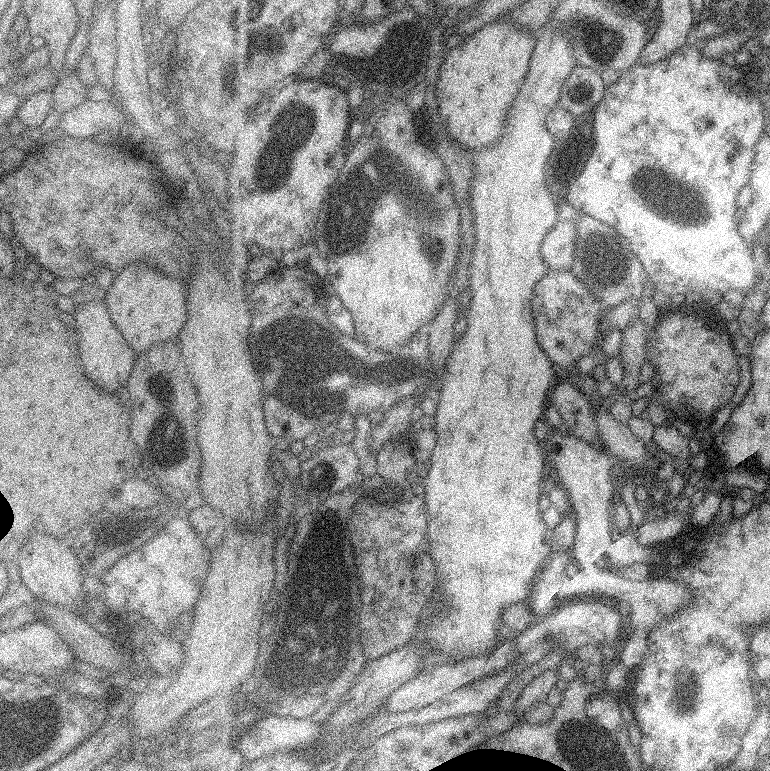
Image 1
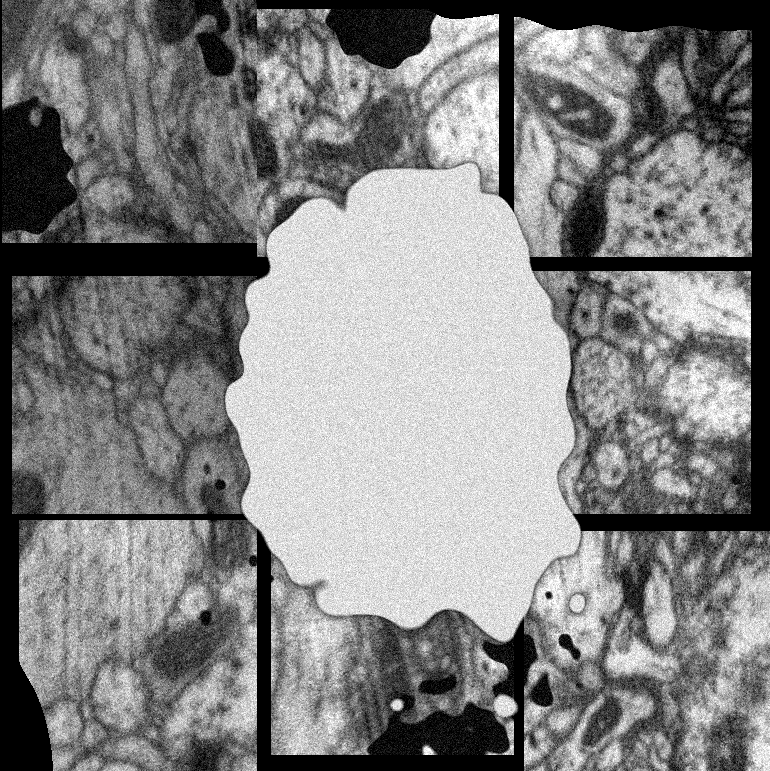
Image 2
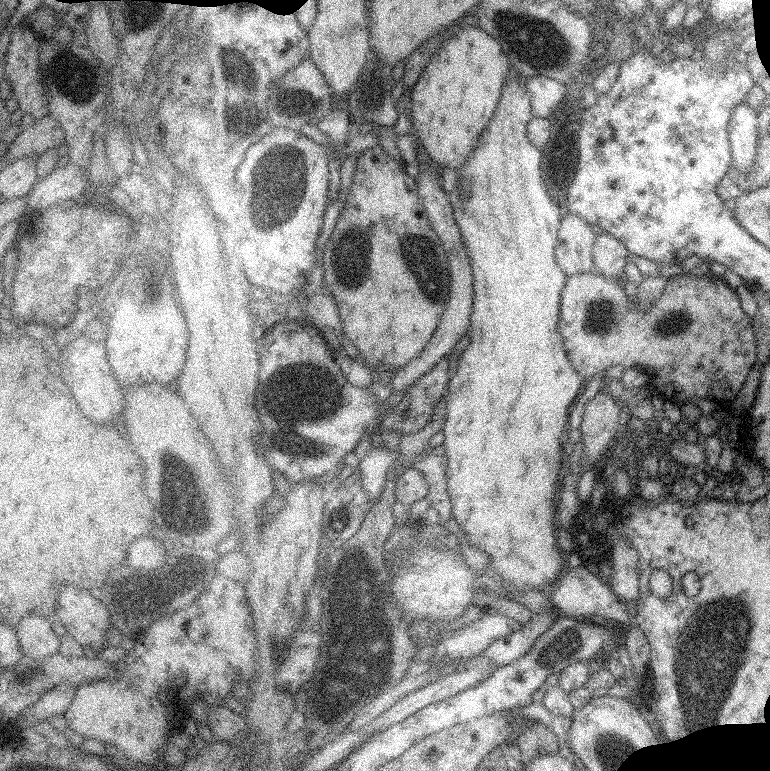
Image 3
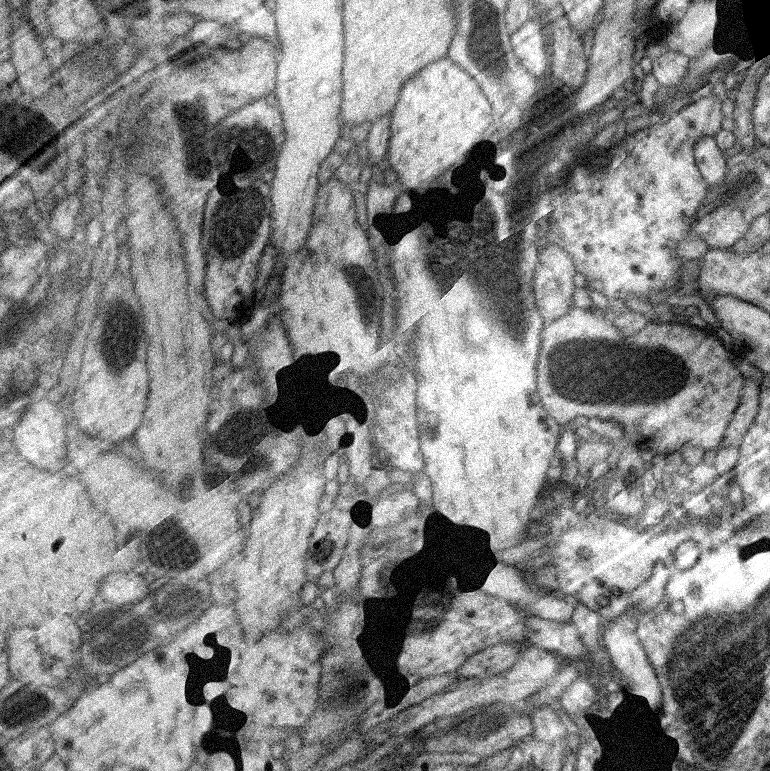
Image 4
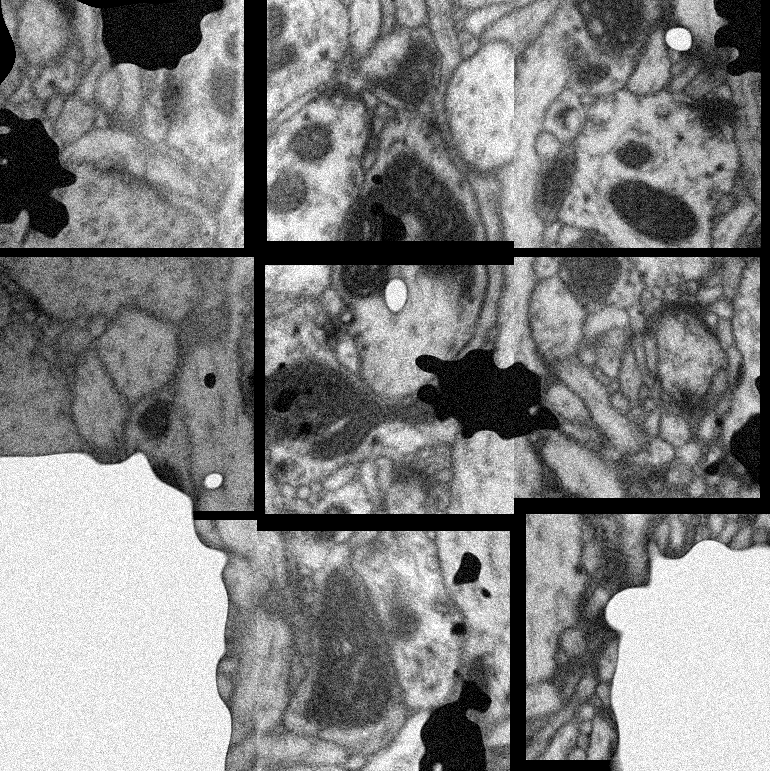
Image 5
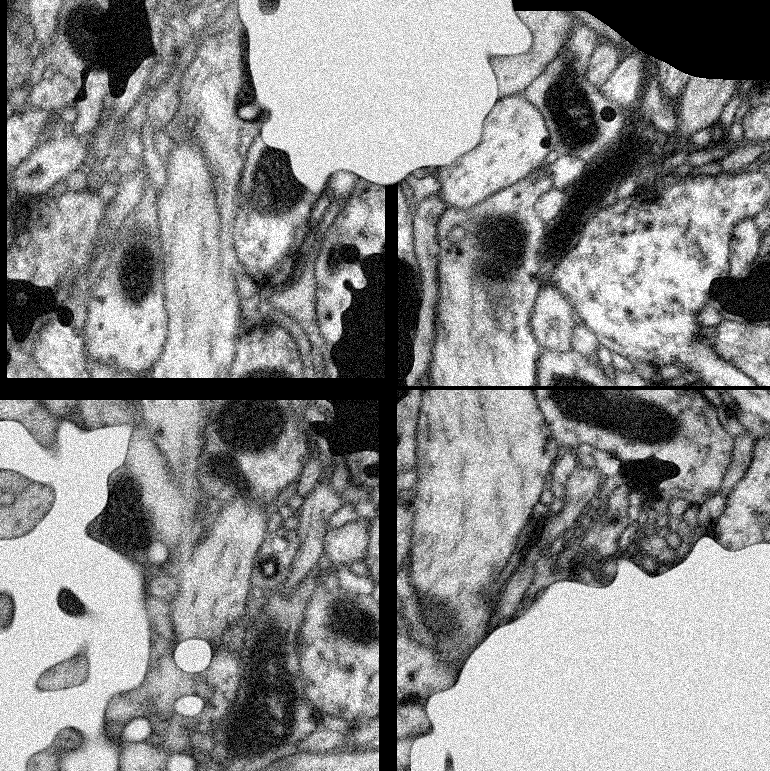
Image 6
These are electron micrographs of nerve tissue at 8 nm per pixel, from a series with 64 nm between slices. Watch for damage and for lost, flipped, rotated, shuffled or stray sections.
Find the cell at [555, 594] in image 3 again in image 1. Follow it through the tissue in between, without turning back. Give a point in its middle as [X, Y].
[659, 598]

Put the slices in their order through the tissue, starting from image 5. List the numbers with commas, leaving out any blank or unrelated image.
5, 1, 2, 3, 6, 4

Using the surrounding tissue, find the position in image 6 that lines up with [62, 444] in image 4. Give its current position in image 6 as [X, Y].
[78, 359]

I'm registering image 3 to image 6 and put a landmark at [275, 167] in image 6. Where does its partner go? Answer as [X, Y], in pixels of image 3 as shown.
[272, 173]

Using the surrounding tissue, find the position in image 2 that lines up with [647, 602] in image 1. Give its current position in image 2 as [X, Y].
[685, 679]

